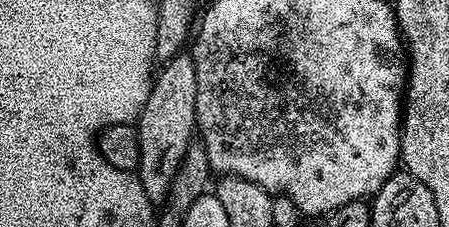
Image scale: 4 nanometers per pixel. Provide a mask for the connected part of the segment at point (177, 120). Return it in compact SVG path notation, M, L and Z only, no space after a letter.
M180 52L158 67L149 100L145 100L145 108L137 119L141 144L137 177L152 204L162 204L167 199L169 188L173 188L173 176L177 176L177 168L181 168L181 160L197 134L196 116L197 68L190 53Z

